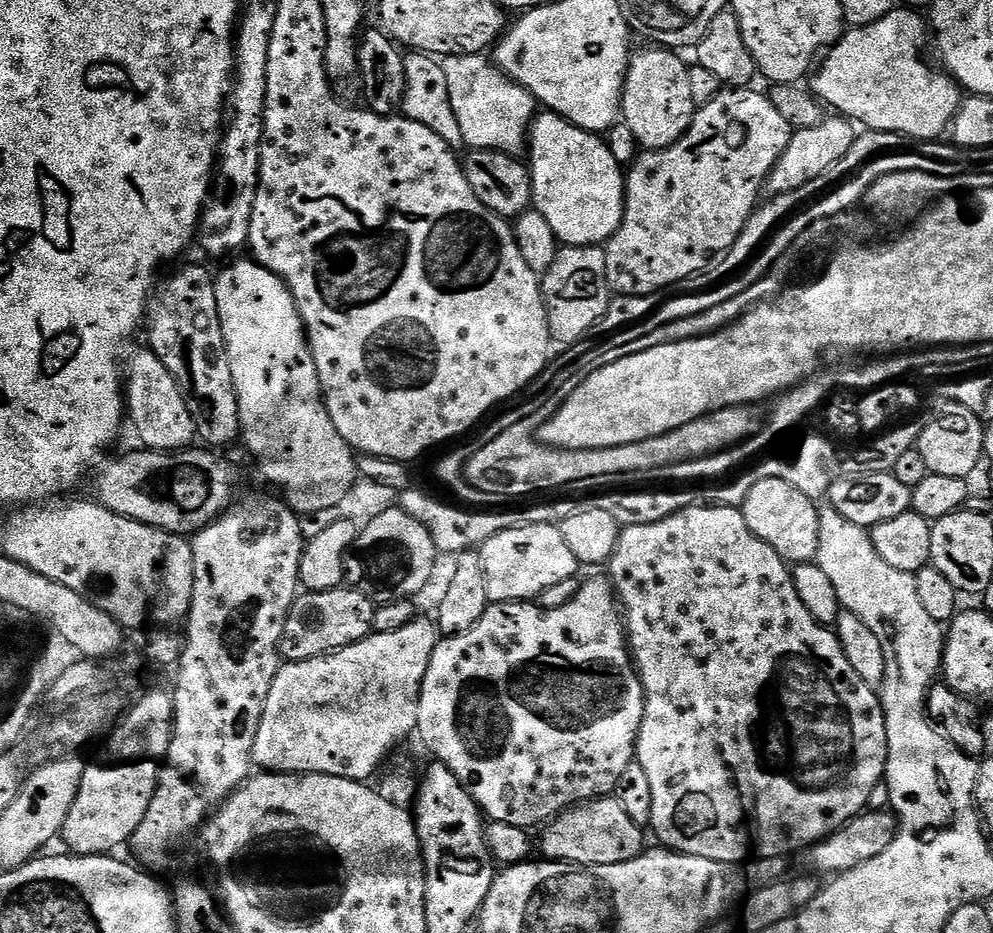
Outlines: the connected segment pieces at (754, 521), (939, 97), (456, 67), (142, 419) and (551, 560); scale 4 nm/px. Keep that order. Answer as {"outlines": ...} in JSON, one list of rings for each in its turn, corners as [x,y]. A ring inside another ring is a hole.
{"outlines":[[[[762,478],[762,482],[754,482],[746,494],[742,511],[746,518],[746,526],[766,546],[770,546],[789,565],[807,564],[815,561],[818,550],[818,522],[820,508],[817,501],[806,498],[802,490],[794,490],[790,482],[782,482],[782,478]]],[[[896,6],[886,18],[870,26],[849,27],[827,49],[824,65],[811,73],[812,95],[829,109],[837,108],[841,117],[861,120],[865,129],[908,135],[921,142],[939,141],[960,109],[962,89],[947,71],[935,72],[928,65],[924,43],[930,40],[930,24],[920,16],[911,7]]],[[[487,55],[478,56],[445,56],[442,63],[446,70],[446,86],[450,90],[450,106],[454,106],[454,115],[458,118],[458,126],[462,126],[462,138],[469,149],[490,150],[491,152],[507,152],[520,154],[525,151],[530,140],[532,121],[538,115],[538,101],[528,89],[522,87],[517,80],[510,79],[501,68]]],[[[149,347],[136,349],[124,362],[126,412],[145,449],[153,452],[185,451],[197,441],[197,424],[190,414],[180,384]]],[[[555,523],[521,524],[518,528],[502,530],[479,545],[478,551],[486,574],[486,594],[494,604],[535,601],[542,590],[566,582],[566,578],[578,572],[578,561]]]]}

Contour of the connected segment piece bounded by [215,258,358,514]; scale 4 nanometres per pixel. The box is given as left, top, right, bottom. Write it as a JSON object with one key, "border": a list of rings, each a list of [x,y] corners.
{"border":[[[251,258],[245,260],[233,259],[229,268],[224,268],[215,277],[216,281],[216,297],[218,298],[218,318],[222,326],[222,334],[226,342],[226,354],[230,358],[230,374],[234,374],[234,390],[238,398],[238,410],[240,411],[240,431],[242,433],[242,444],[248,447],[250,455],[256,459],[256,464],[260,467],[260,472],[273,484],[276,488],[288,492],[286,495],[287,503],[293,512],[301,514],[316,510],[325,510],[330,507],[339,507],[351,486],[358,479],[357,471],[357,453],[342,438],[342,434],[338,434],[338,426],[334,426],[334,422],[330,418],[330,414],[324,405],[324,391],[320,388],[320,379],[318,378],[318,370],[314,366],[314,358],[312,351],[308,349],[308,334],[304,330],[304,323],[300,317],[298,306],[294,302],[292,292],[284,284],[284,279],[274,275],[269,268],[264,268]]]}

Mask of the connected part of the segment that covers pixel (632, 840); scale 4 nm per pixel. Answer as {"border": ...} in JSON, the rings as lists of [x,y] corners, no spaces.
{"border":[[[615,798],[589,800],[567,812],[560,813],[543,829],[544,837],[538,840],[543,859],[558,860],[562,864],[589,864],[590,866],[614,866],[614,862],[626,862],[645,851],[645,829],[639,828],[626,815],[626,810]]]}

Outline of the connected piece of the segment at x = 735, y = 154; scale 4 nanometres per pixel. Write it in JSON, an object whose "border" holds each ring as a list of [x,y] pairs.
{"border":[[[725,87],[724,92],[720,92],[709,104],[701,103],[696,109],[696,116],[690,122],[686,134],[678,138],[669,148],[654,150],[653,152],[644,150],[636,158],[636,163],[631,165],[626,172],[626,183],[624,186],[624,217],[618,226],[618,230],[609,240],[606,241],[604,253],[606,254],[606,274],[608,275],[608,287],[615,295],[650,295],[663,288],[674,286],[678,282],[688,280],[692,276],[699,276],[700,273],[708,271],[710,265],[717,258],[724,255],[730,246],[742,234],[746,222],[756,211],[761,203],[760,191],[765,191],[768,176],[774,170],[774,166],[782,158],[786,146],[792,140],[793,129],[778,110],[774,110],[774,102],[768,100],[763,91],[752,92],[751,87],[730,88]]]}

